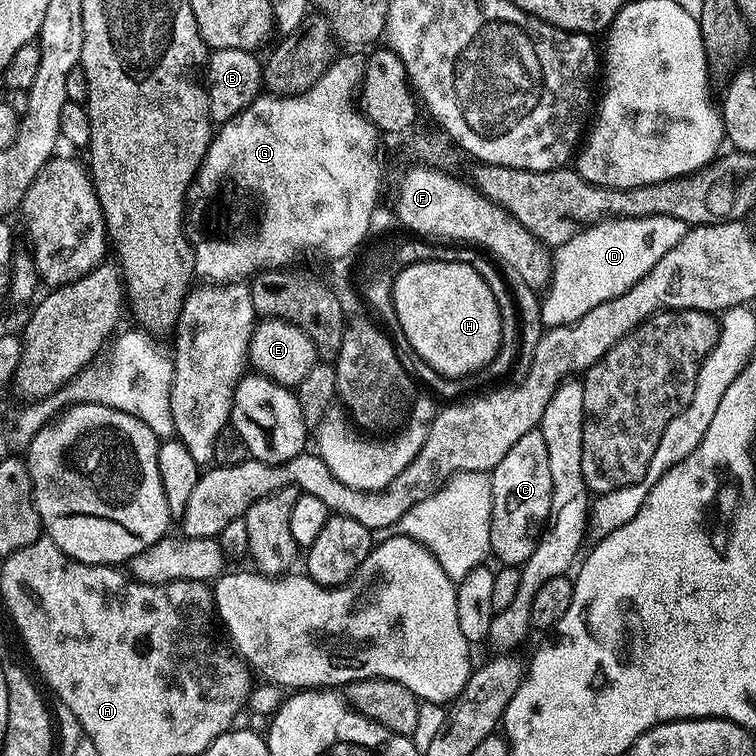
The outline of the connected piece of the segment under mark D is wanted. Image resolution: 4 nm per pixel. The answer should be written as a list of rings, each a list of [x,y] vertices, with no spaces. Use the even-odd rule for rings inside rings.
[[[657,218],[654,220],[604,220],[600,224],[591,224],[588,228],[581,228],[580,233],[574,238],[570,238],[566,243],[559,245],[555,249],[552,257],[552,278],[548,282],[548,287],[543,293],[544,301],[540,304],[540,320],[544,326],[555,326],[557,324],[573,324],[578,318],[582,318],[582,314],[586,314],[590,310],[594,310],[594,306],[602,306],[602,302],[610,302],[614,298],[618,298],[626,290],[630,290],[630,286],[638,283],[664,255],[672,249],[684,236],[686,226],[681,220],[670,220],[667,218]]]

